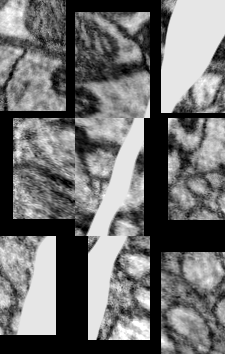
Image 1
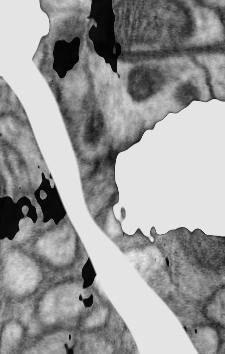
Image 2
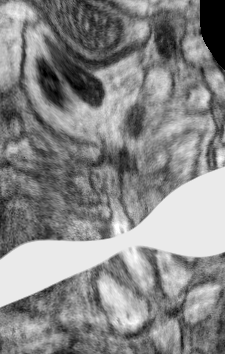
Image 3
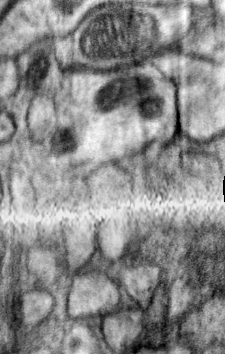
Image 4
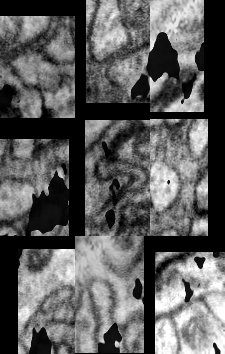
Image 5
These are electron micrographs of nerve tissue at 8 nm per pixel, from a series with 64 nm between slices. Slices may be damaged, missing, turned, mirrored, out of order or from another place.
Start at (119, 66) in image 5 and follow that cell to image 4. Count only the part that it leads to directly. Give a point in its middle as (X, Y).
(219, 322)

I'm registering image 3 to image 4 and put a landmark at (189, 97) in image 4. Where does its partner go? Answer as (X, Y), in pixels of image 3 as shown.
(9, 40)

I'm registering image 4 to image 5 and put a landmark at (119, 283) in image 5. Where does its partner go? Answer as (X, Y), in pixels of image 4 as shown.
(32, 177)

